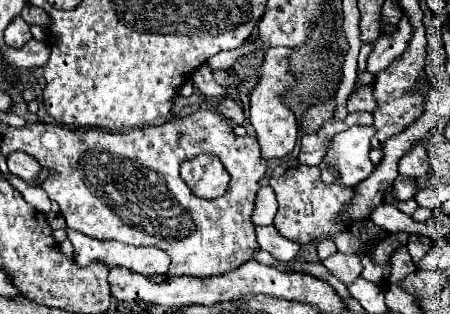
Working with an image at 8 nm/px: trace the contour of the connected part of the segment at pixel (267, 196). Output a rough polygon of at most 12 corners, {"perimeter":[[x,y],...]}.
{"perimeter":[[266,184],[258,190],[252,222],[272,224],[278,212],[276,194]]}

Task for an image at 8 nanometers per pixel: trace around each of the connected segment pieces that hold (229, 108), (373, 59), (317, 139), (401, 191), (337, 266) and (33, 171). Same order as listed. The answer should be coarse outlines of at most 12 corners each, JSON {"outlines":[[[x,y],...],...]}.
{"outlines":[[[224,99],[219,113],[238,124],[244,122],[242,108],[232,99]],[[402,16],[390,36],[380,36],[368,56],[368,72],[378,74],[410,42],[412,26]],[[330,120],[316,134],[302,136],[300,164],[318,166],[330,138],[350,120]],[[408,176],[394,180],[398,200],[416,196],[418,182]],[[336,252],[322,264],[344,284],[362,272],[356,254]],[[26,152],[6,156],[8,170],[30,186],[40,164]]]}

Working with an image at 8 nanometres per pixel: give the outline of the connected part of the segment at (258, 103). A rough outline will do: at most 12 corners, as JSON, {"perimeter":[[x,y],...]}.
{"perimeter":[[288,47],[269,48],[250,96],[264,160],[288,156],[298,138],[282,102],[294,84]]}

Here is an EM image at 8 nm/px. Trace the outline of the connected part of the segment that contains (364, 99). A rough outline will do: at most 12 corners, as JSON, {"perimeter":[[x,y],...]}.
{"perimeter":[[372,86],[358,90],[348,100],[348,112],[374,112]]}

